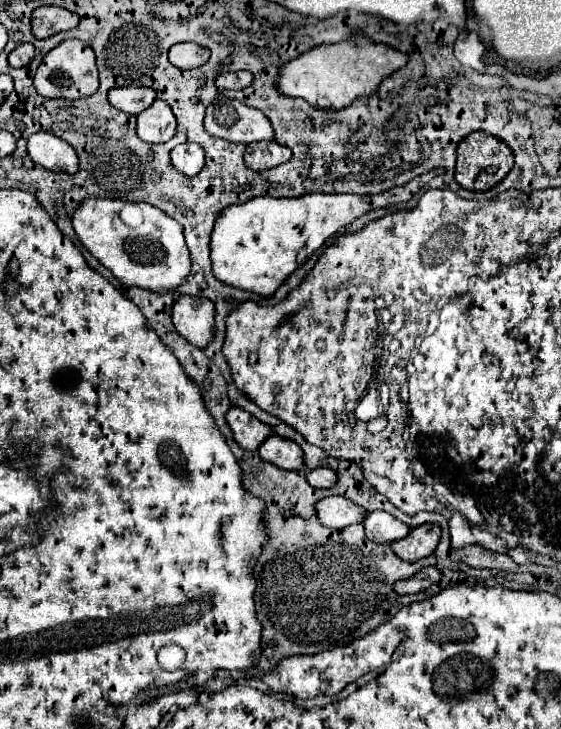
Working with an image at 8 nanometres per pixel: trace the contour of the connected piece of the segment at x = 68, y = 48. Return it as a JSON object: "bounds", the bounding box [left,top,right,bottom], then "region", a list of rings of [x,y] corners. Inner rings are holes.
{"bounds":[35,39,99,99],"region":[[[67,39],[53,47],[41,61],[35,77],[35,89],[43,97],[63,97],[63,99],[81,99],[89,97],[99,87],[99,73],[95,65],[93,49],[81,39]]]}

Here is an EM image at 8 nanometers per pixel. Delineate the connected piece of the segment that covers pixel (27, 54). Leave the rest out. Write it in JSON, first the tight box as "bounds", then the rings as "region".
{"bounds":[9,43,35,67],"region":[[[23,43],[9,53],[9,65],[11,67],[25,67],[33,59],[33,55],[35,55],[35,47],[31,43]]]}

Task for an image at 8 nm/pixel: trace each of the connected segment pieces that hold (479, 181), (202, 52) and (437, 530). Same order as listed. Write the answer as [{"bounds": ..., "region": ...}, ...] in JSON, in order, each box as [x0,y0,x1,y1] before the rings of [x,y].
[{"bounds":[455,131,513,191],"region":[[[483,131],[471,133],[457,147],[455,179],[465,189],[475,189],[475,191],[491,189],[509,173],[511,167],[513,167],[513,151],[509,149],[509,145],[505,141],[501,141],[489,133],[483,133]]]},{"bounds":[169,43,209,69],"region":[[[177,43],[169,49],[169,61],[179,69],[201,67],[209,59],[209,49],[197,43]]]},{"bounds":[391,523,441,563],"region":[[[425,523],[425,525],[413,527],[405,539],[393,541],[391,547],[397,557],[413,563],[429,557],[439,545],[439,539],[441,539],[441,527],[435,523]]]}]

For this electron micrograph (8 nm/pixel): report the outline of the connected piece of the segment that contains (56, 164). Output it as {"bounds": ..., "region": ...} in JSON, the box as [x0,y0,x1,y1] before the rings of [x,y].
{"bounds":[27,133,79,173],"region":[[[33,133],[27,141],[27,153],[35,163],[49,171],[77,173],[79,157],[65,139],[59,139],[49,133]]]}

